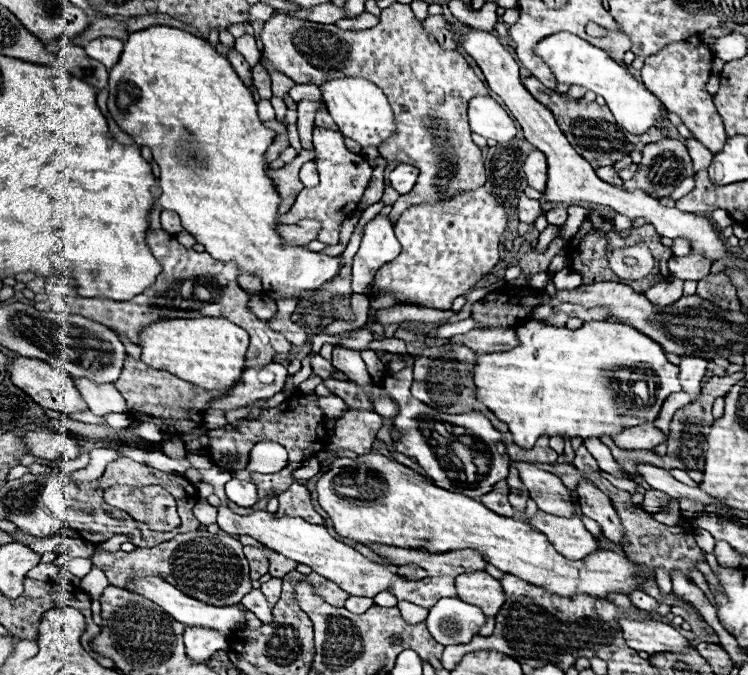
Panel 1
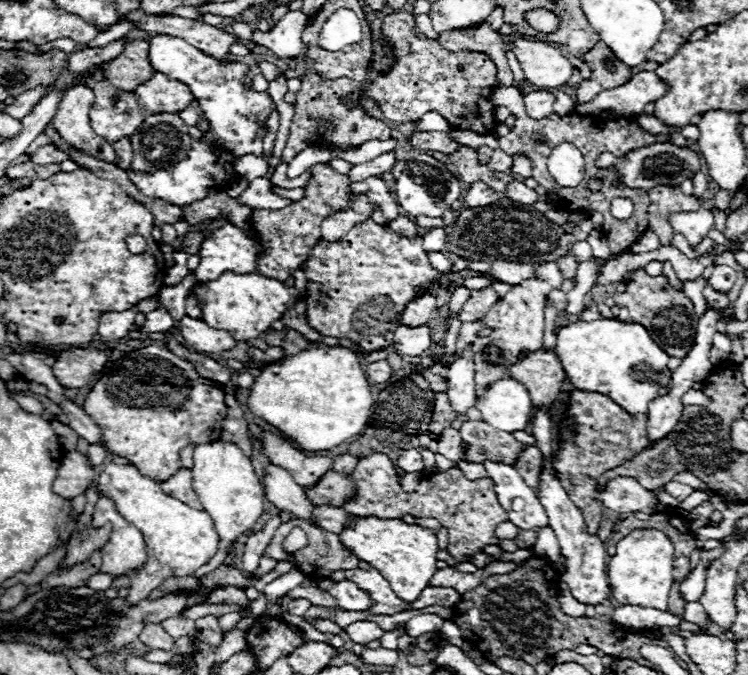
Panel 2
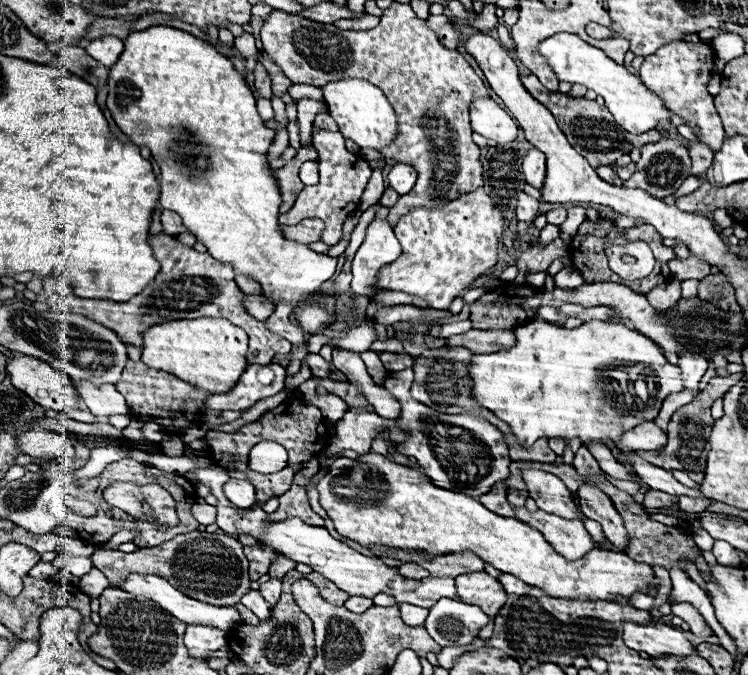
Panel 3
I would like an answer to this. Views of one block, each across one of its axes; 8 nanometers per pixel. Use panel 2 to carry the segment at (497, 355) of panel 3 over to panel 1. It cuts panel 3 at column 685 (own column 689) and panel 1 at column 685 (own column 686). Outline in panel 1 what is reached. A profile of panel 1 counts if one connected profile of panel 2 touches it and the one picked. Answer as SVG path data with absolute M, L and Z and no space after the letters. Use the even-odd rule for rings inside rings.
M637 461L637 469L640 476L644 478L644 482L650 484L650 488L660 490L660 492L668 492L668 496L672 496L672 498L690 498L690 500L702 500L706 504L718 504L716 500L712 500L712 496L702 492L698 486L692 488L692 486L678 482L668 470L662 470L662 468L656 468L652 464L640 461Z

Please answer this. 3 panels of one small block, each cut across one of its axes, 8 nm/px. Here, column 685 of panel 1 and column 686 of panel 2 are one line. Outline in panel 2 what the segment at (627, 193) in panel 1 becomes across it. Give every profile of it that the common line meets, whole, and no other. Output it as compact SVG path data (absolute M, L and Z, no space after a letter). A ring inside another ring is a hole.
M704 206L696 212L674 212L668 216L668 224L674 232L684 234L692 246L698 246L700 240L714 228L714 214Z

